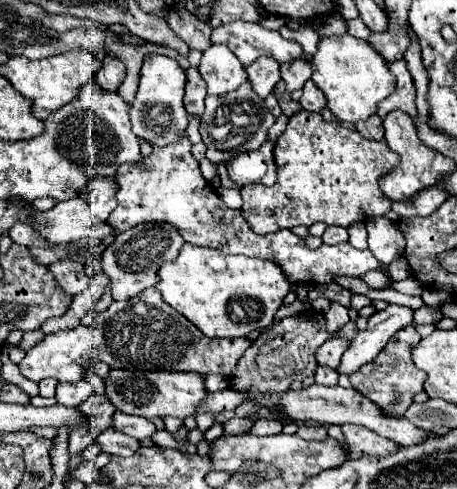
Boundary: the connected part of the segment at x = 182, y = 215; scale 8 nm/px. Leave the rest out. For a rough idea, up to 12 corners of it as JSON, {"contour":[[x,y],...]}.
{"contour":[[186,134],[118,168],[116,234],[170,222],[224,254],[276,262],[292,284],[378,270],[348,242],[312,250],[254,234],[226,208]]}

